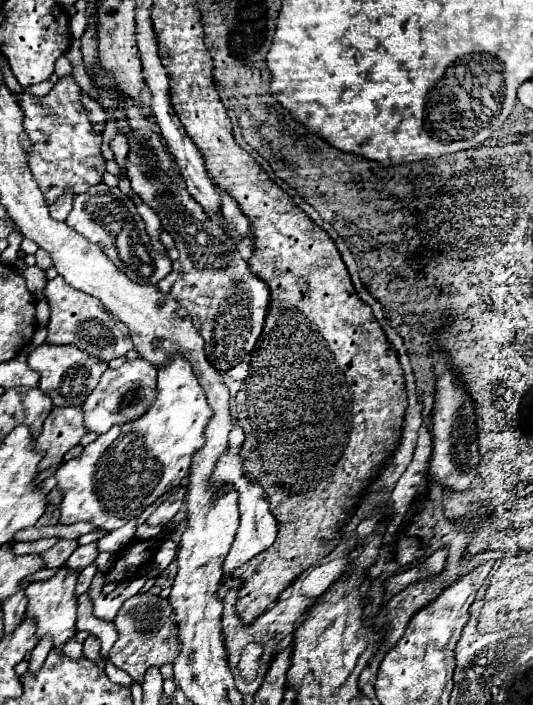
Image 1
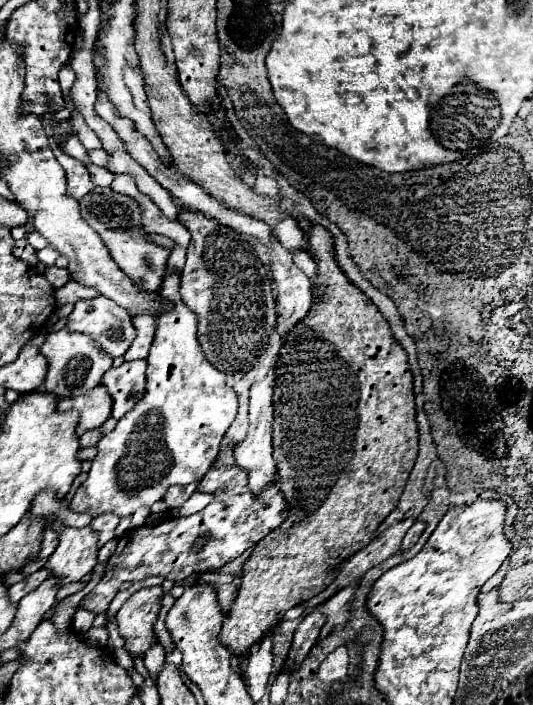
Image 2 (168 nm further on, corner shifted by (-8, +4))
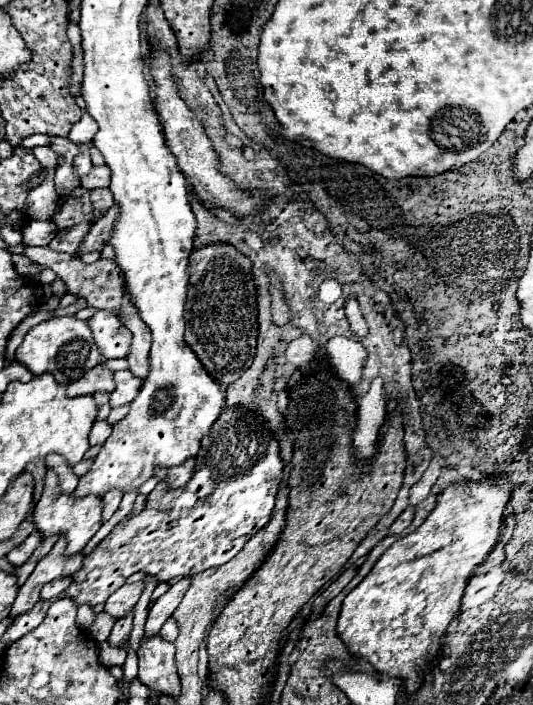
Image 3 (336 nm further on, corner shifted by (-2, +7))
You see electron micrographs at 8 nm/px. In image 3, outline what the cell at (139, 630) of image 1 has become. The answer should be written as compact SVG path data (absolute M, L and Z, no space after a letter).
M138 581L138 583L126 583L122 585L116 593L110 595L110 599L106 601L106 613L120 619L120 617L126 617L134 605L138 603L140 595L144 591L144 581Z

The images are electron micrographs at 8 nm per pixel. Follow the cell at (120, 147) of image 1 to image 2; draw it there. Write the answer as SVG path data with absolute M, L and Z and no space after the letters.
M118 174L118 176L114 178L114 182L112 182L110 188L116 190L116 192L122 192L124 196L130 196L130 198L136 200L138 204L142 204L142 202L146 200L146 196L138 190L136 180L134 180L130 174Z

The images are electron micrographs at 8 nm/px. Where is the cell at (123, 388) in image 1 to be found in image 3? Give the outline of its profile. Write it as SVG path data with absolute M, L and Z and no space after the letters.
M116 371L114 381L116 381L116 389L110 395L110 407L120 407L120 405L132 403L138 393L138 385L142 385L142 379L132 375L130 371Z

